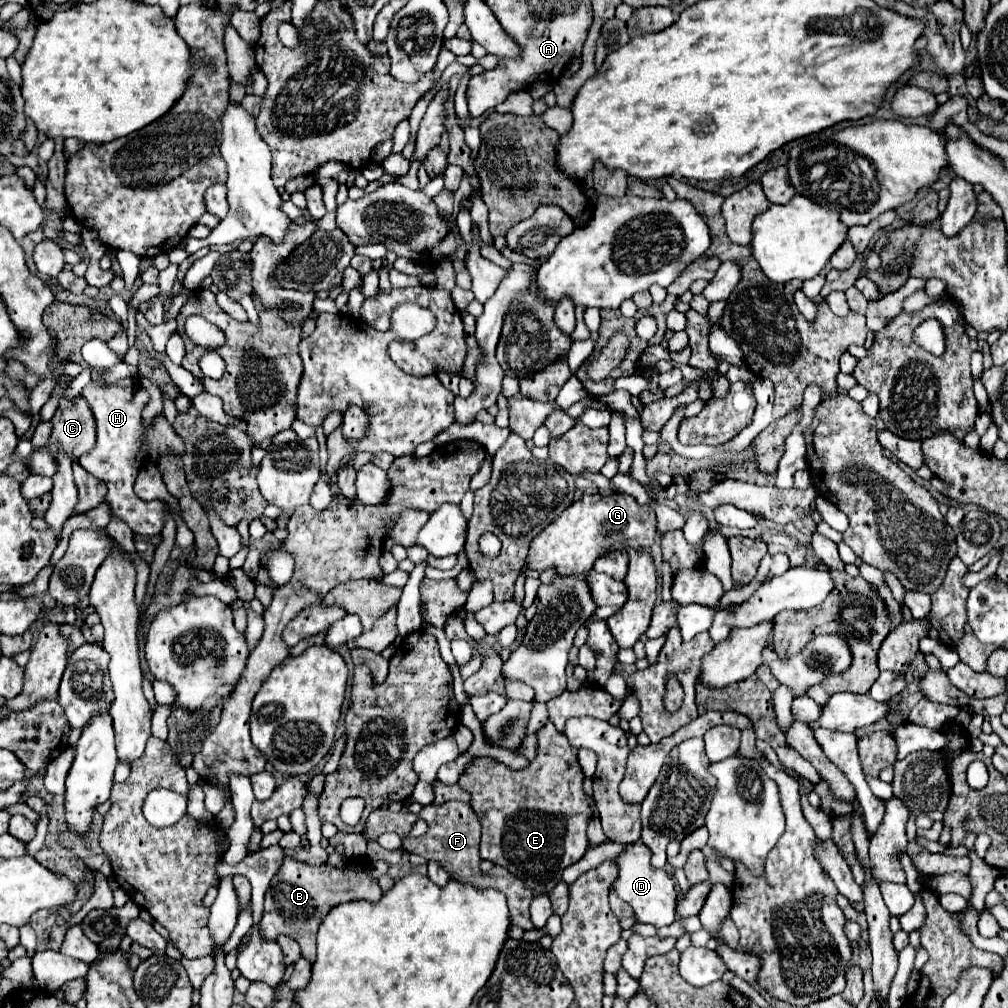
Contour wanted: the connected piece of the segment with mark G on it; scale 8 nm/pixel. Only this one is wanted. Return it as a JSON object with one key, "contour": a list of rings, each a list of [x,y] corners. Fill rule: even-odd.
{"contour":[[[626,493],[584,495],[568,509],[564,509],[564,513],[554,523],[550,523],[540,535],[532,539],[526,565],[538,573],[554,569],[554,575],[558,577],[582,575],[592,571],[592,565],[600,555],[606,555],[610,551],[648,549],[654,545],[654,539],[656,517],[654,513],[642,513],[642,507],[634,501],[634,497]]]}

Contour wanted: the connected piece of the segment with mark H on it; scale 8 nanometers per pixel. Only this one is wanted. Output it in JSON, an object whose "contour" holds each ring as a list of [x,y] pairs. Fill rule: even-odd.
{"contour":[[[136,377],[120,379],[118,383],[110,387],[90,383],[84,387],[82,393],[88,399],[88,405],[92,407],[92,413],[96,415],[98,439],[96,439],[94,449],[84,453],[78,459],[78,463],[94,477],[108,483],[106,503],[110,503],[112,515],[118,515],[120,519],[124,519],[130,525],[130,529],[142,537],[160,535],[162,525],[164,525],[164,511],[162,511],[164,503],[142,501],[134,493],[136,475],[142,463],[146,461],[144,455],[140,455],[140,413],[144,405],[148,403],[148,393],[140,387],[140,381]]]}

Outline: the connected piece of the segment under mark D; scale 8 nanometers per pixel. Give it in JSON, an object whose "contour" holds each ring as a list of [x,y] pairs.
{"contour":[[[644,843],[626,845],[624,851],[614,859],[618,875],[612,883],[612,891],[634,909],[638,921],[664,927],[674,921],[674,907],[676,907],[678,891],[674,887],[670,873],[666,869],[656,869],[650,863],[650,859],[652,859],[652,851],[644,847]]]}

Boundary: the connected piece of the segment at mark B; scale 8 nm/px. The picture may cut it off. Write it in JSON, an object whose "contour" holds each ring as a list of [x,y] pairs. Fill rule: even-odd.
{"contour":[[[286,857],[278,873],[274,875],[264,901],[264,915],[260,921],[260,935],[264,941],[274,941],[278,935],[296,939],[302,947],[302,957],[310,963],[316,959],[316,931],[320,921],[328,915],[334,905],[348,901],[370,901],[376,903],[382,897],[382,889],[370,877],[368,865],[358,863],[358,871],[352,867],[334,869],[332,865],[308,865],[292,857]]]}

